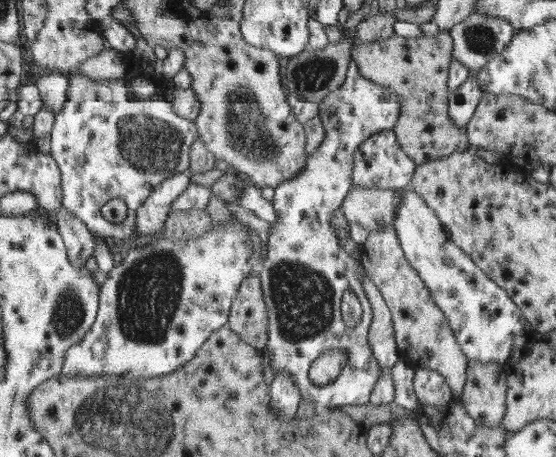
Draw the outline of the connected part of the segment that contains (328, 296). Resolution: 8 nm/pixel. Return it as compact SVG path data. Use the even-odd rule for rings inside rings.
M352 59L349 63L348 78L341 88L331 92L328 98L320 104L319 116L327 129L327 138L319 146L319 150L311 156L308 154L305 170L291 180L281 183L274 190L273 206L277 210L277 223L271 224L267 241L267 252L263 266L258 275L262 280L265 300L269 310L269 342L267 350L270 355L272 370L275 374L289 374L293 376L297 388L301 388L303 400L309 400L316 405L316 409L330 409L334 406L356 406L370 402L373 389L383 375L384 367L375 356L375 350L369 342L369 333L373 324L374 312L361 286L361 278L366 273L362 260L355 260L343 248L338 240L337 232L333 230L333 211L341 208L349 191L353 188L353 153L365 144L371 135L394 129L401 116L402 101L399 94L387 87L367 79L359 70L359 65ZM347 290L353 290L363 306L363 319L356 327L345 323L342 314L342 301ZM340 348L345 355L349 355L347 366L340 371L340 375L326 385L316 385L309 378L309 370L323 352Z

